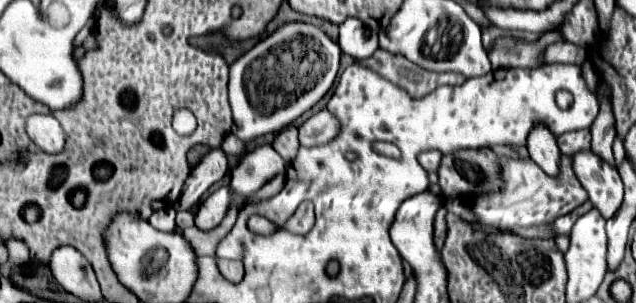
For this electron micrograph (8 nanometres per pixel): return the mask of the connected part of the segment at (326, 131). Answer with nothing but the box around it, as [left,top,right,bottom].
[299,111,337,147]

